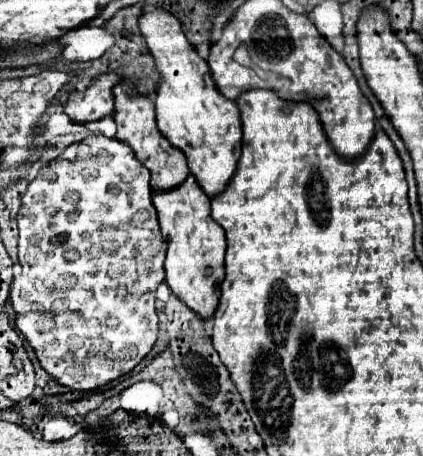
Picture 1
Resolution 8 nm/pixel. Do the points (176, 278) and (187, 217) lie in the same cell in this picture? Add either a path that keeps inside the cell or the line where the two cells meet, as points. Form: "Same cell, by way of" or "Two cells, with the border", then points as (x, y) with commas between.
Same cell, by way of (183, 244)

